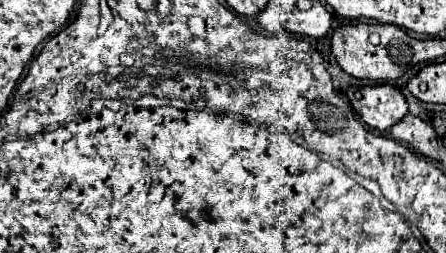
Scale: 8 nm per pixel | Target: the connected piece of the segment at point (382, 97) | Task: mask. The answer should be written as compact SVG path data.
M390 84L350 86L346 94L362 120L376 130L388 130L408 112L402 92Z

